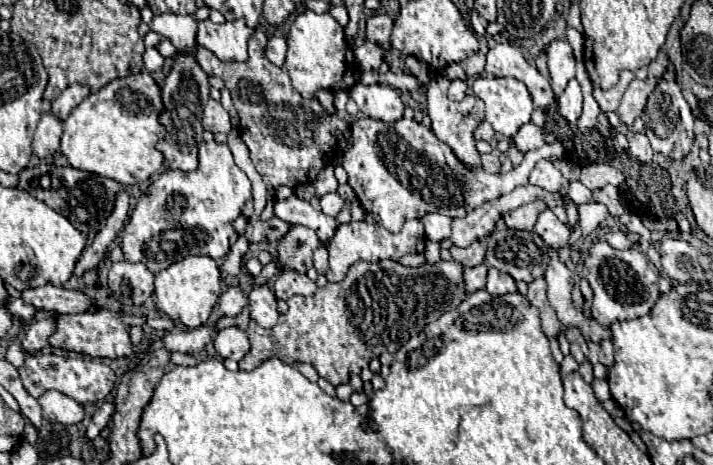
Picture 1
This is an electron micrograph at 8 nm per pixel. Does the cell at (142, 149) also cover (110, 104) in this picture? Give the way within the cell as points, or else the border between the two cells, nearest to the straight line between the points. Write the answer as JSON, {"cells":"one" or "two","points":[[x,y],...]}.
{"cells":"one","points":[[112,130]]}

